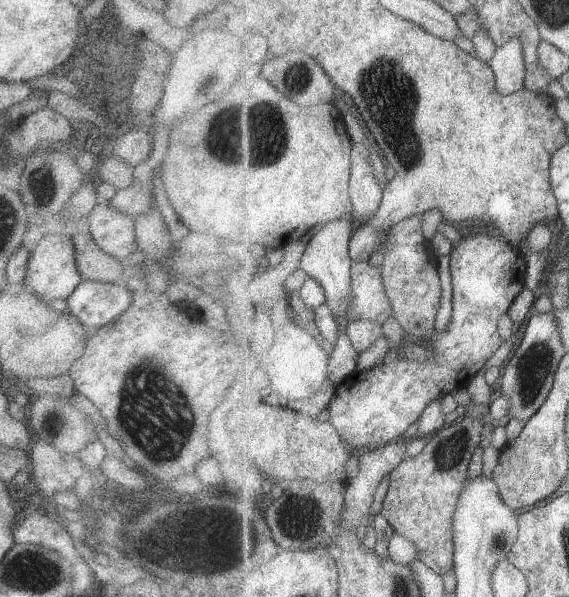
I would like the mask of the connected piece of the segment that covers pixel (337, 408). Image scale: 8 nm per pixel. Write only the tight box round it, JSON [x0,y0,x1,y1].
[327,230,526,448]

